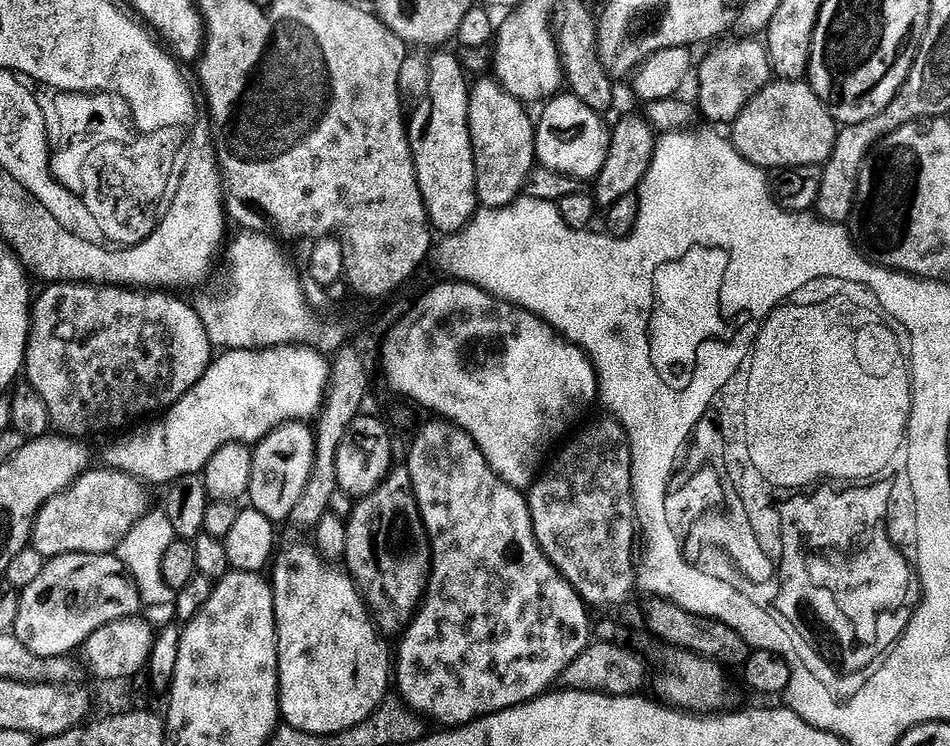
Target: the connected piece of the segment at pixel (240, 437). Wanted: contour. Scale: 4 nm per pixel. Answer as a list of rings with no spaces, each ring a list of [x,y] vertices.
[[[298,344],[221,351],[200,381],[163,413],[160,419],[164,420],[110,445],[103,463],[129,472],[149,485],[171,485],[184,476],[203,473],[222,446],[252,446],[283,424],[308,422],[318,417],[328,392],[329,373],[325,354]]]

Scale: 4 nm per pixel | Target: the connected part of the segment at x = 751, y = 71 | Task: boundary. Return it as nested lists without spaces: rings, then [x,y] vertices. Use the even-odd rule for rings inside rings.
[[[740,38],[733,48],[716,48],[704,61],[699,61],[700,85],[696,88],[695,103],[701,117],[708,119],[712,126],[731,125],[733,120],[746,110],[752,97],[773,79],[765,41],[760,38]]]

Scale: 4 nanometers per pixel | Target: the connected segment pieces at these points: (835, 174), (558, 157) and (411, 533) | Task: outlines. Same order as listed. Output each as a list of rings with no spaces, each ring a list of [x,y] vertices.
[[[887,108],[882,110],[882,114],[878,114],[866,122],[846,124],[837,131],[834,150],[828,161],[822,166],[822,171],[818,176],[820,179],[820,193],[817,196],[814,208],[821,220],[828,220],[832,224],[844,224],[851,221],[856,207],[856,191],[860,181],[860,171],[866,162],[866,158],[872,152],[872,147],[882,137],[889,136],[894,130],[898,130],[910,122],[908,116],[900,116],[895,120],[892,117],[893,114],[893,109]]]
[[[557,94],[543,105],[544,113],[541,114],[540,120],[535,121],[536,126],[536,159],[539,167],[549,168],[558,174],[566,174],[581,182],[595,181],[599,176],[602,166],[606,162],[608,147],[612,141],[612,133],[609,125],[604,125],[605,117],[599,112],[595,112],[590,106],[584,105],[583,102],[573,94]]]
[[[400,466],[389,472],[385,480],[357,504],[360,505],[353,510],[352,517],[348,516],[346,520],[345,542],[342,549],[342,555],[348,559],[346,568],[357,585],[366,589],[367,603],[379,627],[385,633],[399,633],[419,609],[424,593],[428,591],[428,578],[432,575],[428,531],[424,528],[424,519],[420,516],[419,506],[416,505],[416,496],[412,492],[412,475],[409,474],[407,467]]]

